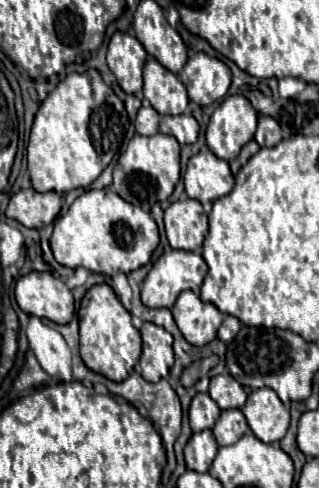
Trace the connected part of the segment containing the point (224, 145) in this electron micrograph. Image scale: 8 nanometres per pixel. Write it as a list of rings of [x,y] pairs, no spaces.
[[[227,96],[209,120],[207,146],[217,158],[231,162],[253,140],[255,126],[257,112],[251,102],[245,96]]]

